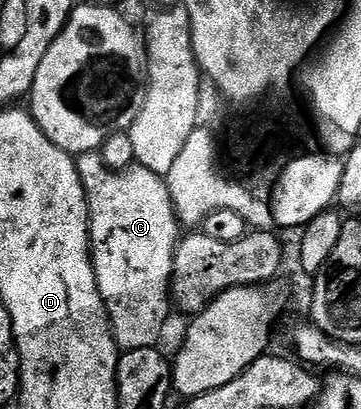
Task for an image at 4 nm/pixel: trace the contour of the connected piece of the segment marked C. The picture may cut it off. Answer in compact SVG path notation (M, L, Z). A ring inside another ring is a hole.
M98 152L78 154L77 164L91 216L91 262L99 294L111 318L111 334L123 351L156 348L163 337L167 316L173 313L171 276L175 249L181 240L181 224L170 201L169 187L164 178L138 163L130 169L107 169Z

